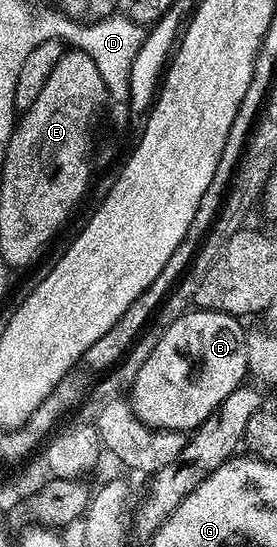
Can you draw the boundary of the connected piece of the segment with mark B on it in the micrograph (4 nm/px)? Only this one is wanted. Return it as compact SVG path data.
M186 310L175 324L165 326L160 331L157 343L144 361L138 375L127 390L127 401L135 416L155 430L179 430L192 432L216 412L235 392L235 388L246 381L249 373L247 352L245 351L246 327L241 327L242 319L221 310Z

